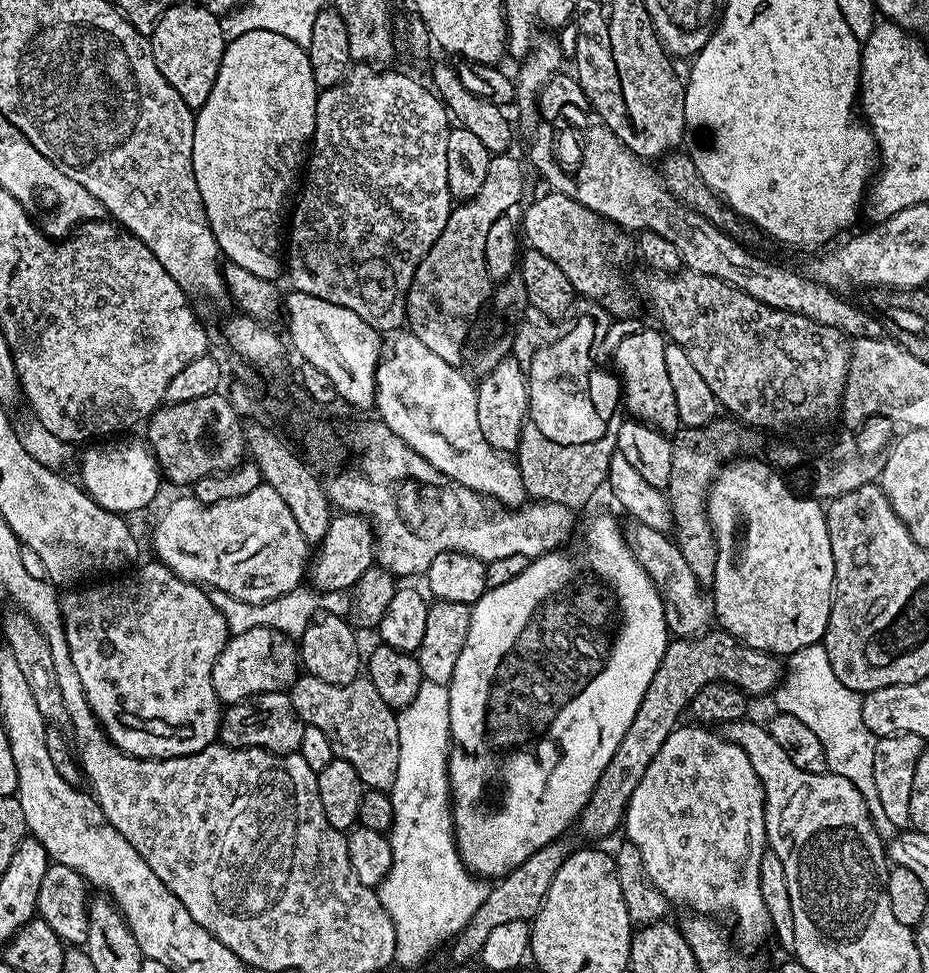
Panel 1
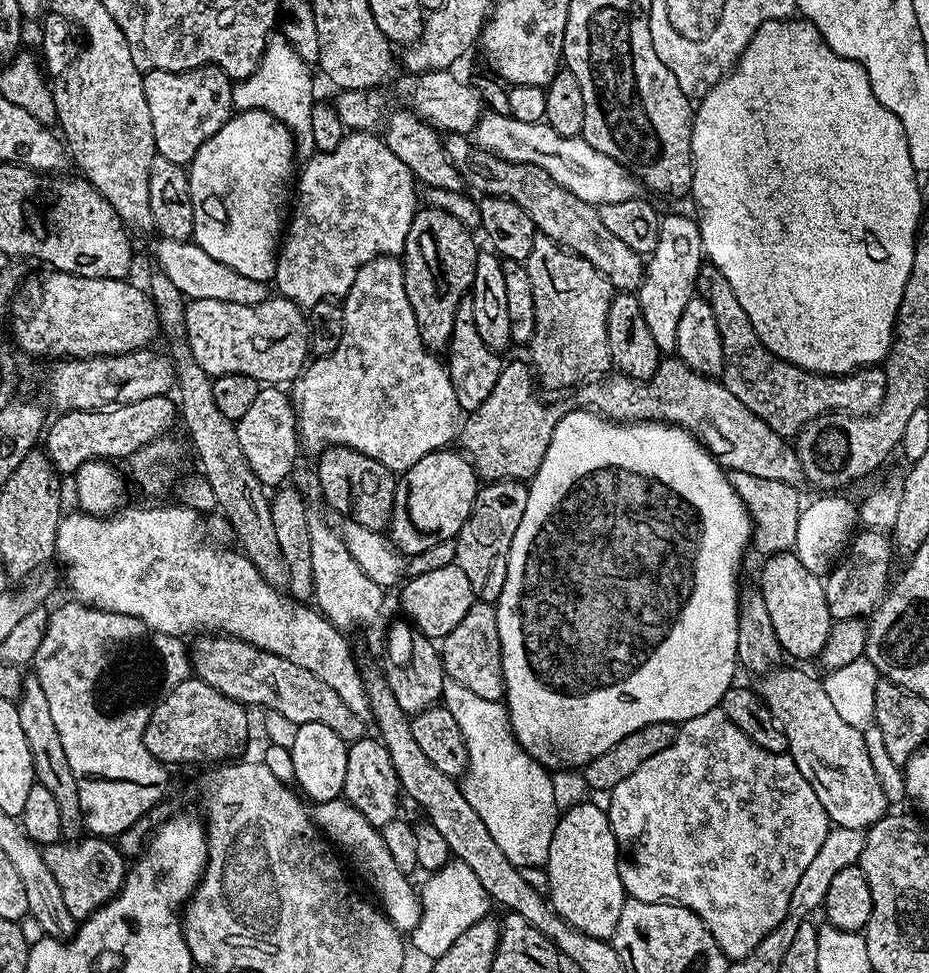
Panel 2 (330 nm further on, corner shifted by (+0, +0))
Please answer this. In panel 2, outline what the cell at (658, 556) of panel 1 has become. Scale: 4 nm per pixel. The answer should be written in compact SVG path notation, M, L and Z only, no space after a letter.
M777 666L759 677L758 695L786 734L787 755L802 770L802 778L814 786L814 794L818 794L818 802L822 802L822 810L826 810L833 825L871 828L886 815L890 805L886 794L882 794L882 786L878 786L870 754L866 754L863 731L850 726L838 714L826 694L823 679L815 680L800 668L784 667Z

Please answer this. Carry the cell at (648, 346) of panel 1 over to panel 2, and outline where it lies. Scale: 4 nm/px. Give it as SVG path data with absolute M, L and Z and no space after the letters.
M661 215L658 246L654 246L654 250L647 257L644 279L638 289L642 318L646 318L646 326L664 354L675 353L678 321L682 319L682 310L686 310L686 302L690 302L697 295L696 279L702 267L700 225L689 216Z

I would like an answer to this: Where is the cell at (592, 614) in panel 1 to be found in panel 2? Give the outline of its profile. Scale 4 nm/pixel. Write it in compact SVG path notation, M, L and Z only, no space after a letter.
M568 412L559 417L556 428L552 431L552 441L542 458L542 466L538 466L535 476L528 484L528 497L526 498L526 514L522 514L522 522L518 522L518 534L514 534L514 542L510 546L510 562L506 570L506 586L502 586L500 599L494 607L498 618L498 642L502 654L502 674L504 675L504 700L508 709L508 721L512 723L512 734L516 737L524 751L533 756L536 761L543 764L549 770L555 770L561 764L564 768L583 769L584 765L590 763L594 758L606 754L610 746L622 742L626 734L634 734L634 730L642 730L642 726L650 726L650 722L662 722L670 720L683 722L690 718L698 718L698 714L706 714L711 708L719 708L720 699L726 694L728 688L733 687L732 680L738 673L736 663L736 651L738 650L738 610L740 601L738 599L738 587L736 588L736 571L740 568L740 559L744 551L750 548L752 539L752 519L748 515L748 508L739 494L732 488L725 469L721 468L719 462L704 449L704 445L689 434L685 428L678 428L674 424L662 424L659 422L617 422L609 420L603 414L595 416L592 412Z

